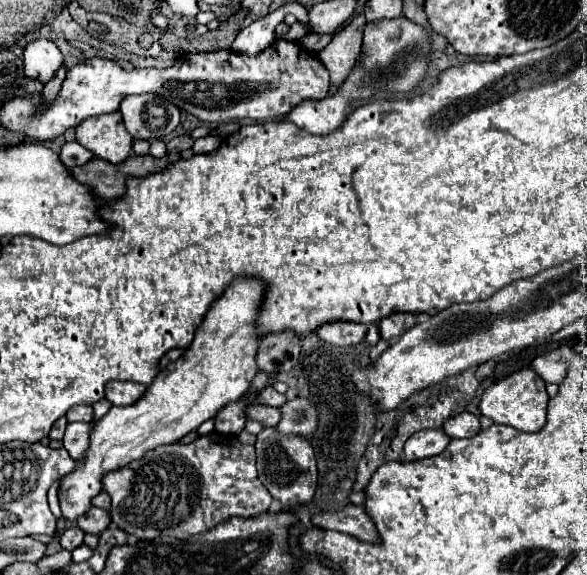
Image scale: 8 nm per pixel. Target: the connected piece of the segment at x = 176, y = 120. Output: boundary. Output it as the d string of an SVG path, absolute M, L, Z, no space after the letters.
M156 94L126 96L120 104L126 130L134 140L158 140L180 124L180 110Z

